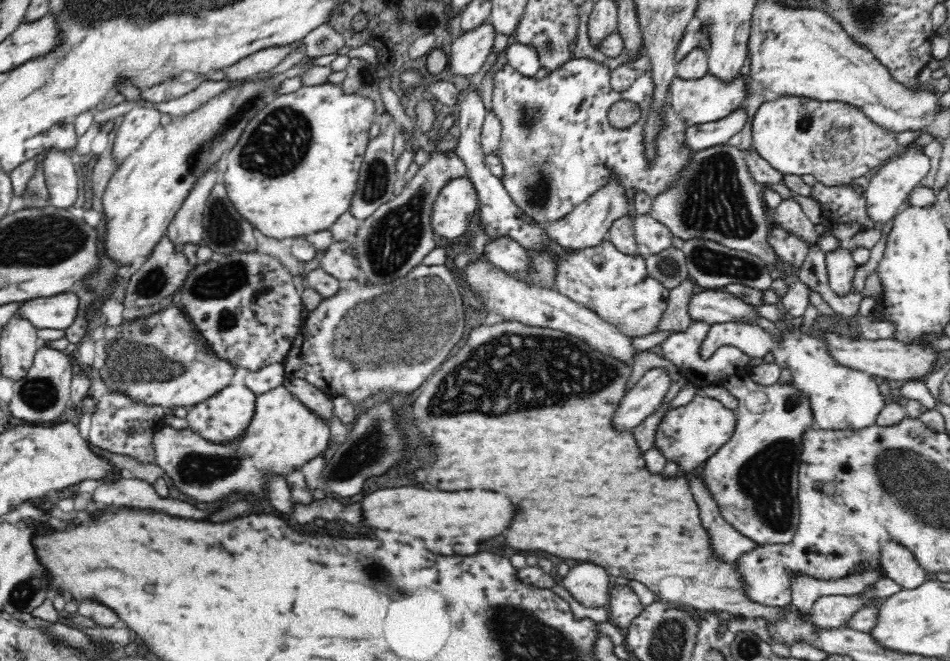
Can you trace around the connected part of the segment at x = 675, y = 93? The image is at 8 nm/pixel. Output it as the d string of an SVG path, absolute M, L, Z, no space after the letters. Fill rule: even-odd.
M707 73L698 80L684 80L682 77L674 77L669 88L669 104L680 120L687 126L716 122L738 108L744 102L744 82L738 75L731 83L722 83L718 77Z

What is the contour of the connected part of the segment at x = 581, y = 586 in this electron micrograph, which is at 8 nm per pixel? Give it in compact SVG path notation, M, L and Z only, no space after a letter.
M586 562L576 568L572 567L561 579L561 584L582 606L606 608L613 582L602 566Z

